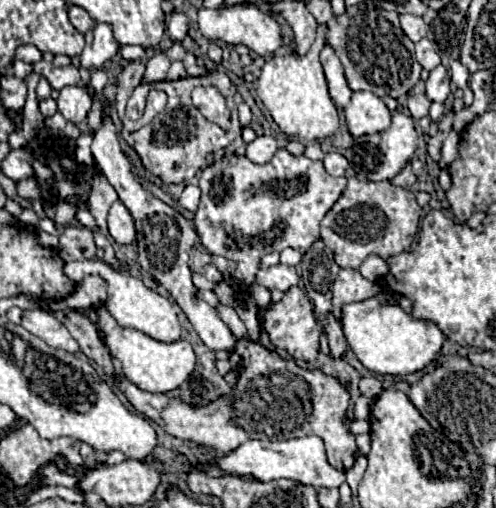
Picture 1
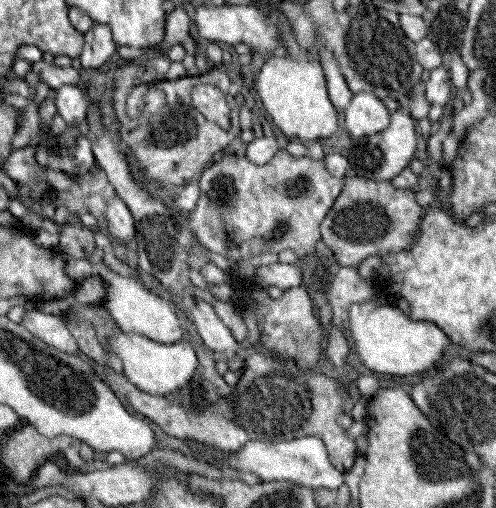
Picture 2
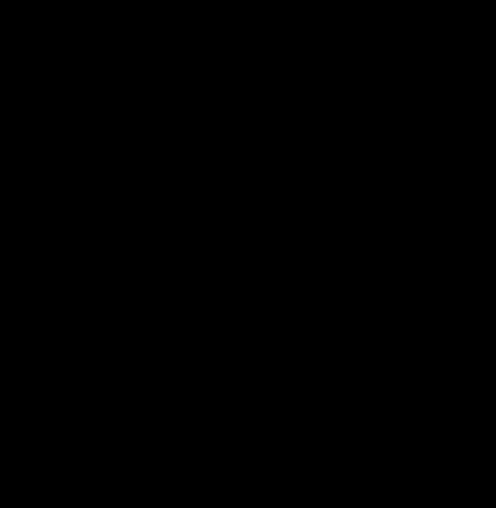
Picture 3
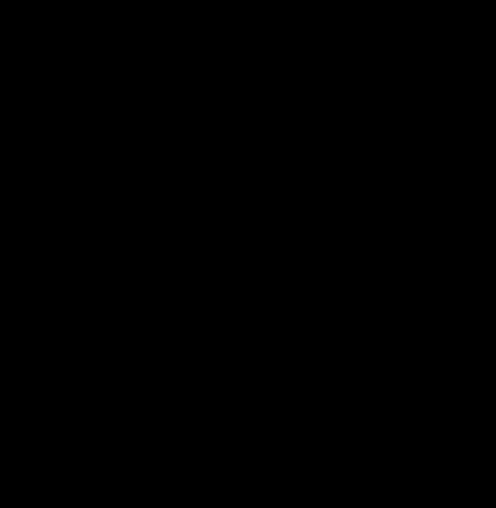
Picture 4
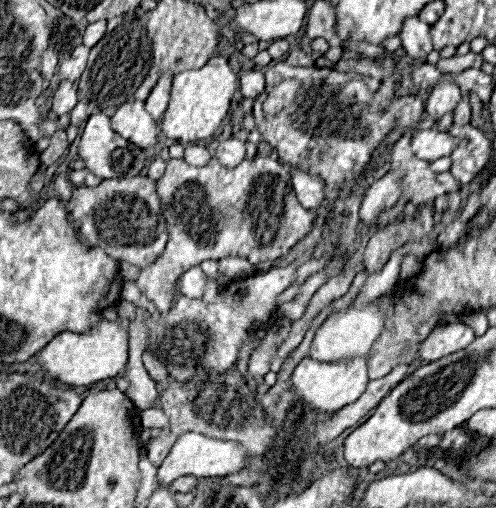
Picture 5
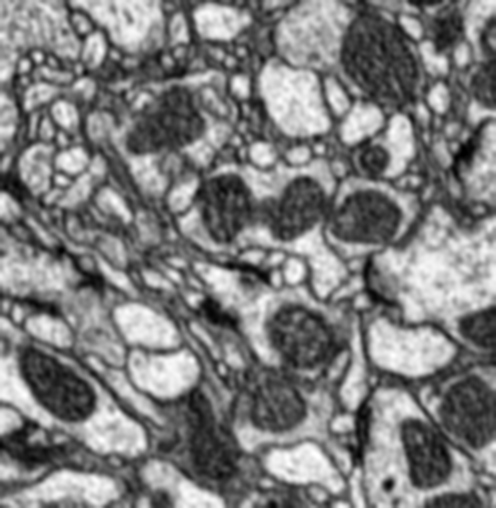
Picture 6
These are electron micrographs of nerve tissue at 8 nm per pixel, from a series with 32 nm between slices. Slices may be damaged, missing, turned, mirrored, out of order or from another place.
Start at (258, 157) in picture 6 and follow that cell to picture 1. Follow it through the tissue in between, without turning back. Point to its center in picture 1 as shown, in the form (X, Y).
(263, 149)

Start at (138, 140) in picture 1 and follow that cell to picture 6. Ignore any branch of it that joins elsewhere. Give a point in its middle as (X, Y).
(178, 122)

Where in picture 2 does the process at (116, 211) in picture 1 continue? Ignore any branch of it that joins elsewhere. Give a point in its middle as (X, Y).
(119, 218)

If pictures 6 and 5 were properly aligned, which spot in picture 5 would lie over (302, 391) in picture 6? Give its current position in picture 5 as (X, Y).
(192, 391)

